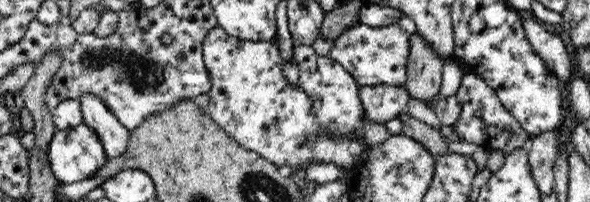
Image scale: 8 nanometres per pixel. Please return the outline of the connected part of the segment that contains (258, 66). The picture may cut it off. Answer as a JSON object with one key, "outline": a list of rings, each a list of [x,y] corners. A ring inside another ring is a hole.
{"outline":[[[217,25],[203,41],[202,45],[203,56],[204,56],[204,64],[206,65],[206,69],[210,73],[211,78],[211,89],[208,92],[210,96],[209,105],[207,110],[205,111],[212,121],[215,121],[221,129],[223,129],[227,136],[231,137],[231,140],[237,142],[241,147],[248,149],[249,151],[257,152],[263,159],[275,164],[281,171],[286,174],[290,174],[295,177],[295,174],[301,170],[305,170],[312,163],[333,163],[337,168],[341,168],[341,170],[347,172],[353,172],[353,167],[355,165],[361,163],[369,154],[370,151],[375,147],[375,145],[369,145],[366,142],[363,142],[363,138],[359,138],[359,136],[355,136],[355,132],[351,136],[343,136],[343,134],[331,134],[331,132],[327,132],[321,124],[319,124],[319,119],[314,114],[312,110],[313,104],[311,98],[302,90],[301,84],[299,82],[291,83],[285,75],[283,75],[283,66],[284,61],[282,60],[282,55],[280,54],[280,50],[278,49],[273,42],[251,42],[250,40],[243,40],[239,38],[235,38],[231,36],[221,28],[221,26]]]}

